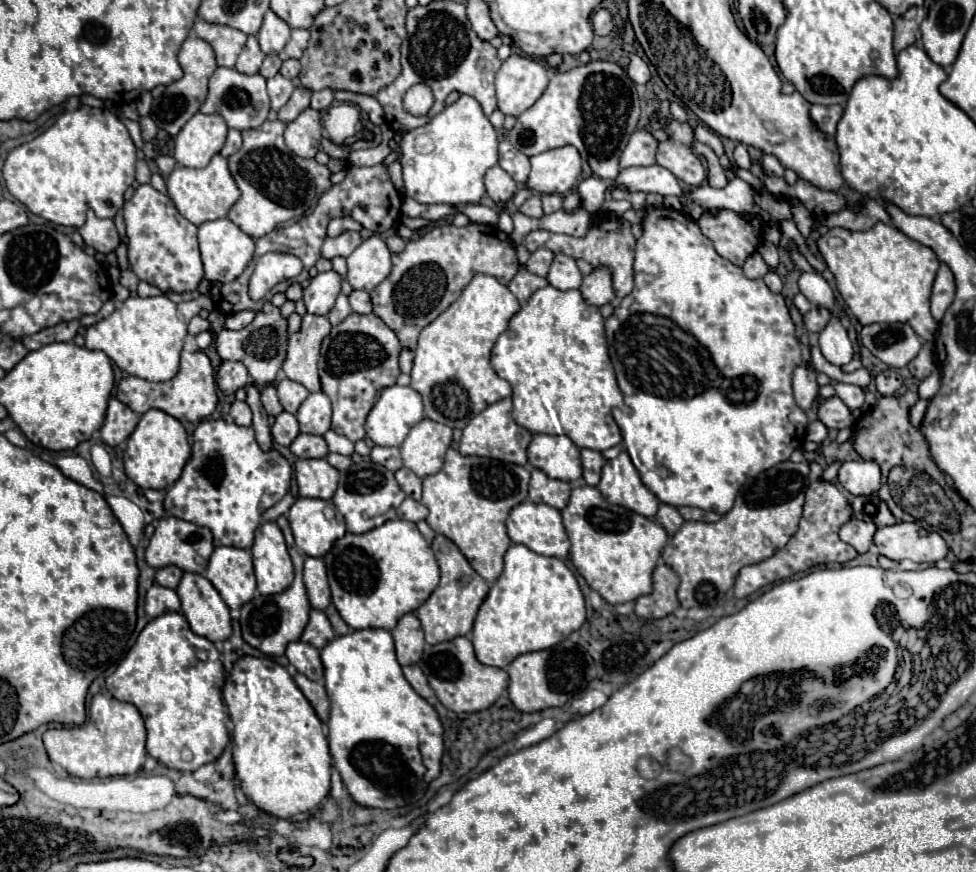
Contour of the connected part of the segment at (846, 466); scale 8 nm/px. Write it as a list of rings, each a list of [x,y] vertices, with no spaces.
[[[846,460],[838,472],[838,480],[840,486],[852,496],[874,494],[882,486],[880,466],[876,466],[876,462],[866,460]]]

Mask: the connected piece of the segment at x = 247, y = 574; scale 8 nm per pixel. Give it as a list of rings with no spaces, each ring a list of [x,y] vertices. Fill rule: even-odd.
[[[218,546],[208,562],[206,578],[214,584],[230,608],[240,608],[254,598],[256,576],[248,550]]]

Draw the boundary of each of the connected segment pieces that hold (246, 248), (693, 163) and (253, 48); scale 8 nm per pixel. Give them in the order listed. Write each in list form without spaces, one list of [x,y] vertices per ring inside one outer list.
[[[228,218],[204,222],[198,228],[198,240],[200,240],[200,254],[202,254],[202,262],[204,262],[206,280],[210,280],[210,282],[232,282],[246,270],[248,262],[254,256],[254,240],[248,234],[244,234]]]
[[[662,120],[662,124],[664,132],[668,134],[668,140],[658,144],[656,162],[668,168],[686,186],[702,186],[706,180],[706,170],[702,166],[702,160],[692,150],[694,126],[678,120]]]
[[[248,36],[248,42],[238,56],[236,70],[244,72],[244,74],[256,74],[262,66],[262,60],[264,60],[264,52],[260,50],[256,36]]]

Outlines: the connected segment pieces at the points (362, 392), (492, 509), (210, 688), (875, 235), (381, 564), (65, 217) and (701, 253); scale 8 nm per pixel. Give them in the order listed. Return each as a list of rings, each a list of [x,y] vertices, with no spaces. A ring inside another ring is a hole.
[[[350,314],[344,322],[332,328],[322,342],[322,354],[318,360],[322,392],[332,400],[332,430],[358,442],[366,436],[364,422],[380,392],[396,384],[400,376],[398,356],[400,342],[396,334],[374,314]]]
[[[448,450],[444,466],[438,474],[426,476],[422,486],[422,504],[430,510],[428,526],[450,538],[466,556],[470,566],[494,584],[502,574],[504,554],[510,548],[506,534],[506,518],[510,510],[528,498],[530,472],[518,464],[506,464],[492,458],[462,456],[458,450]]]
[[[168,612],[148,622],[146,628],[140,632],[136,644],[127,653],[124,662],[106,678],[106,688],[110,690],[110,694],[116,700],[134,704],[142,714],[148,730],[146,740],[148,754],[156,758],[160,764],[180,772],[194,772],[202,764],[218,760],[230,742],[226,728],[222,686],[224,686],[224,666],[220,662],[220,652],[210,640],[196,636],[180,612]]]
[[[876,222],[866,232],[830,228],[816,240],[816,246],[834,274],[840,296],[860,324],[906,322],[920,338],[934,340],[938,322],[930,314],[930,290],[940,262],[928,246],[884,222]],[[830,240],[840,240],[840,244],[832,246]]]
[[[400,518],[388,520],[364,534],[346,532],[346,536],[336,540],[332,550],[328,550],[324,562],[328,568],[332,604],[354,630],[392,630],[404,614],[418,610],[440,582],[440,570],[432,548],[414,522]]]
[[[82,106],[64,112],[44,134],[14,148],[3,166],[3,181],[8,192],[22,202],[32,214],[42,216],[54,224],[80,228],[86,222],[86,212],[92,208],[98,218],[114,218],[124,204],[124,192],[134,182],[134,164],[137,148],[116,114],[106,108]]]
[[[650,208],[644,222],[644,234],[636,240],[634,250],[634,290],[620,300],[614,314],[606,320],[606,340],[610,350],[610,360],[614,364],[618,386],[624,394],[624,408],[614,408],[612,416],[620,426],[623,444],[632,463],[640,474],[646,488],[664,504],[670,506],[694,506],[702,510],[714,510],[726,514],[736,498],[738,488],[750,478],[756,476],[776,462],[788,460],[790,454],[802,446],[806,436],[808,418],[794,402],[792,394],[792,372],[802,364],[800,344],[794,334],[794,322],[790,318],[788,306],[782,294],[766,290],[764,280],[750,280],[742,274],[742,268],[722,258],[712,242],[700,232],[698,224],[692,222],[686,214],[674,212],[670,208]]]

